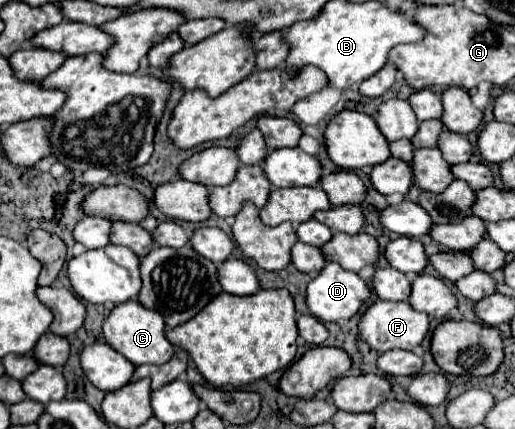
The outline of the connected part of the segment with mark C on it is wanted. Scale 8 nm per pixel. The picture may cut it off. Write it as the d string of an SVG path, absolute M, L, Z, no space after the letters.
M135 300L117 304L111 310L111 314L105 318L105 322L103 322L103 336L105 336L107 344L111 344L113 350L117 350L129 362L133 362L133 366L163 364L163 362L167 362L173 356L175 348L165 338L163 332L165 332L165 324L163 324L163 318L159 316L159 312L147 310Z

